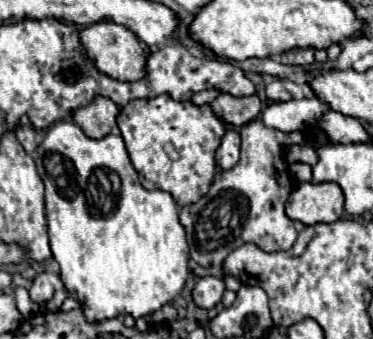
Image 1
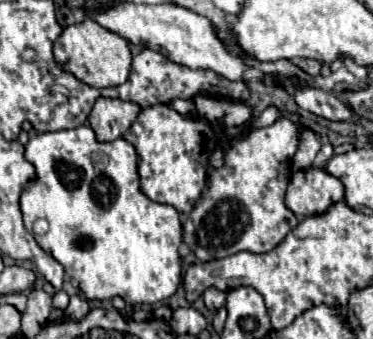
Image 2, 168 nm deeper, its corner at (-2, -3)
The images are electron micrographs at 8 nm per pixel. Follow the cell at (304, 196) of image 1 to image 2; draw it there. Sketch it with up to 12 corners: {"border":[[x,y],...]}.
{"border":[[323,168],[293,172],[285,194],[297,216],[325,214],[343,184]]}

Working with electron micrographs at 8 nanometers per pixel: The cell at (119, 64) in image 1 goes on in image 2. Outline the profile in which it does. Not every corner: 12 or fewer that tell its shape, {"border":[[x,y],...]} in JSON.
{"border":[[93,18],[67,26],[57,62],[105,88],[129,78],[129,42]]}

